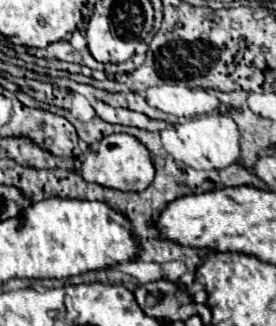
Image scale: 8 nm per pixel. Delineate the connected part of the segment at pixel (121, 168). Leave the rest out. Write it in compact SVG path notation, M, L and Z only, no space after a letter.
M114 133L100 141L98 149L88 153L82 163L82 177L90 183L98 183L122 191L144 191L154 181L154 163L148 149L128 133Z

